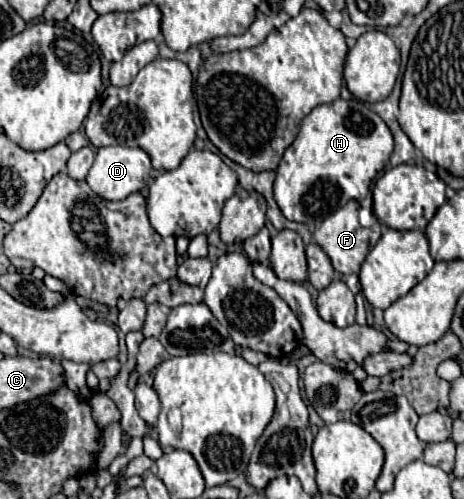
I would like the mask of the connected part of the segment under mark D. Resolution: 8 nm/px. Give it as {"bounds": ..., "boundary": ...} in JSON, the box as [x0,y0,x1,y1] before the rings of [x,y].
{"bounds":[87,147,151,201],"boundary":[[[101,147],[95,155],[95,163],[89,169],[87,183],[95,195],[105,201],[121,201],[127,195],[141,191],[151,179],[151,161],[143,149],[129,149],[129,147]]]}

